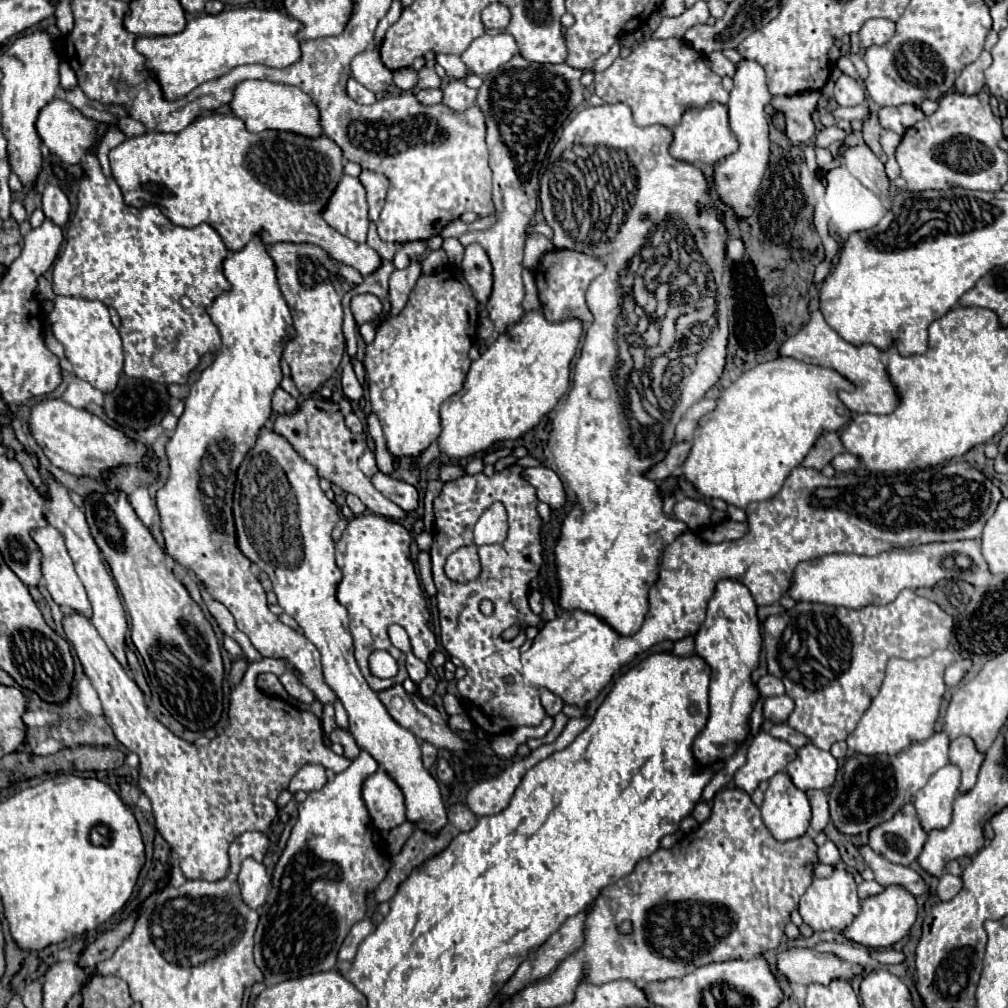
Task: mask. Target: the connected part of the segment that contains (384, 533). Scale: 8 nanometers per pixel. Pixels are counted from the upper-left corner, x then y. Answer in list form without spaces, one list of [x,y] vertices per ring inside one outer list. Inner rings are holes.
[[[364,514],[348,522],[340,542],[336,544],[336,564],[344,572],[342,582],[338,584],[336,598],[340,604],[346,606],[350,614],[350,634],[354,638],[356,662],[366,682],[376,692],[390,688],[394,684],[402,684],[408,678],[406,654],[394,648],[388,638],[390,624],[400,624],[408,632],[412,652],[420,660],[426,662],[436,648],[436,636],[428,628],[430,614],[428,614],[426,598],[410,558],[410,542],[412,536],[400,522],[378,514]],[[376,650],[386,650],[398,662],[398,674],[392,680],[382,680],[370,674],[368,658]]]

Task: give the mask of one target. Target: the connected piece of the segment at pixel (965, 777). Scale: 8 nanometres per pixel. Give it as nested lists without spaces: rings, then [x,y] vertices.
[[[958,736],[956,740],[952,740],[950,760],[952,760],[952,764],[960,766],[960,770],[962,770],[962,784],[960,784],[962,792],[970,790],[976,784],[984,758],[986,758],[986,754],[976,748],[976,744],[970,736]]]

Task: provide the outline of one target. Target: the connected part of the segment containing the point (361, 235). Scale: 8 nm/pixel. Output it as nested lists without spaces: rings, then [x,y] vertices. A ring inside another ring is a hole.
[[[342,176],[326,208],[322,210],[322,218],[340,234],[358,242],[366,242],[370,220],[366,192],[358,178]]]

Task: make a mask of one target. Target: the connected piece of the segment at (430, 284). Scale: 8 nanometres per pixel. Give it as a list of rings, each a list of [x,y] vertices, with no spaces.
[[[446,268],[440,274],[420,276],[402,312],[396,318],[380,324],[376,338],[366,346],[366,374],[372,412],[378,416],[388,450],[394,456],[418,456],[440,436],[440,404],[456,394],[464,382],[464,374],[470,368],[468,350],[477,340],[478,302],[472,296],[470,286],[464,284],[458,268]]]

